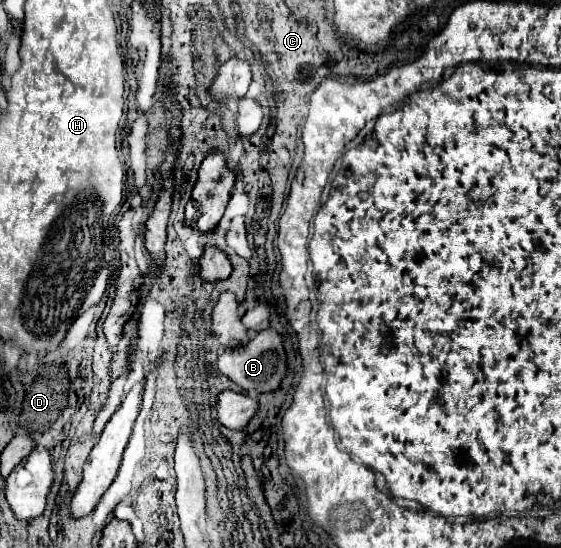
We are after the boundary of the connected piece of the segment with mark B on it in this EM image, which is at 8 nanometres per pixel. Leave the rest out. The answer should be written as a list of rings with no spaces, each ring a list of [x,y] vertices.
[[[273,328],[261,330],[249,344],[239,346],[239,348],[225,348],[219,354],[217,366],[223,376],[233,380],[247,394],[273,392],[281,386],[281,382],[287,374],[287,354],[285,354],[285,346],[283,346],[283,336]]]

